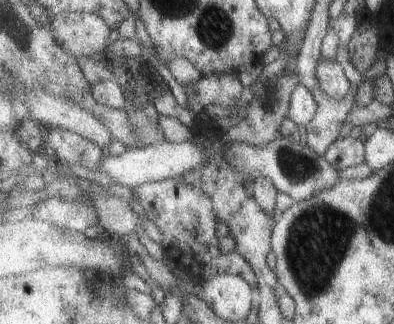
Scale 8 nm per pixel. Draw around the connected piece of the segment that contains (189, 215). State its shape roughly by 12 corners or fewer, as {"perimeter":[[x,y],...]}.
{"perimeter":[[182,175],[138,185],[130,199],[163,235],[181,272],[202,282],[254,267],[221,253],[212,201]]}

